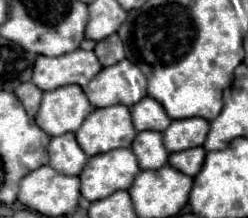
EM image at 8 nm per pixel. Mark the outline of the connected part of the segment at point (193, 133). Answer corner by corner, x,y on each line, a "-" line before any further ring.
190,117
190,119
178,119
172,121
170,127
162,133
164,137
164,147
170,153
200,147
206,141
210,123
200,117

